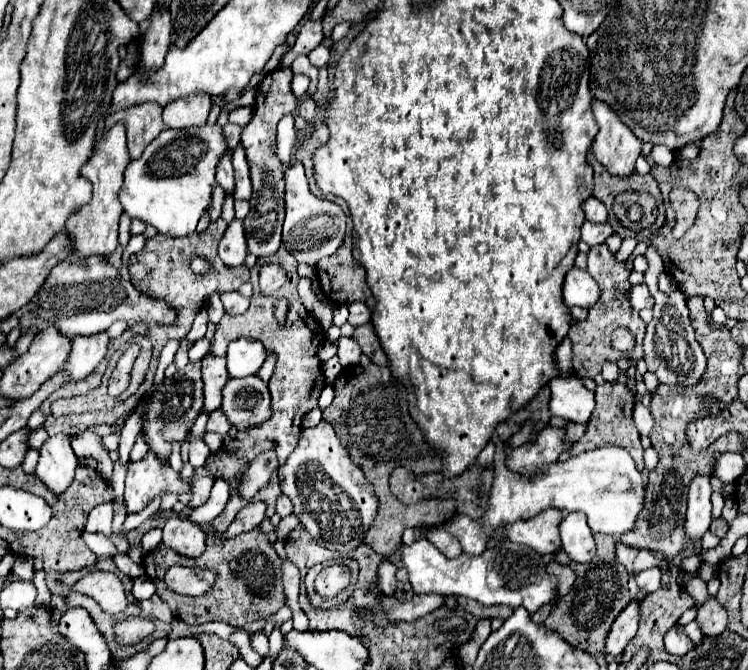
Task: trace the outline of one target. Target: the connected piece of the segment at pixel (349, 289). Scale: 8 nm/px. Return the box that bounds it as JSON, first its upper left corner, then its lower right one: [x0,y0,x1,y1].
[316,235,372,305]

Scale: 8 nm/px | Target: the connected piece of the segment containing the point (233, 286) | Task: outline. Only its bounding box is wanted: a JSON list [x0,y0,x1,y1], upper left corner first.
[128,219,250,399]

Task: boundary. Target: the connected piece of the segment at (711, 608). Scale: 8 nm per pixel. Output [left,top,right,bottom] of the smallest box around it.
[696,597,726,637]

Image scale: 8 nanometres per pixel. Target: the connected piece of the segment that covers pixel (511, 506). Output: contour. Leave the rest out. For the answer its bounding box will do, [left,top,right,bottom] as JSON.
[446,447,646,555]

